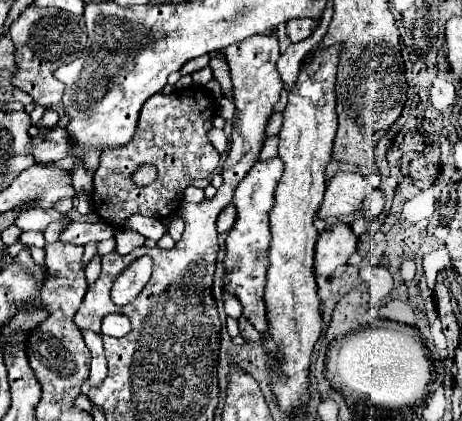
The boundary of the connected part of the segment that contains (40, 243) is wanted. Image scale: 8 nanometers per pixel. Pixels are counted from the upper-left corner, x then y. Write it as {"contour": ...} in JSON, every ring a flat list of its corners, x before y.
{"contour":[[28,231,22,232,18,239,19,243,24,243,26,245,32,245,38,248,44,248,46,244,46,240,44,239,44,235,40,231]]}

